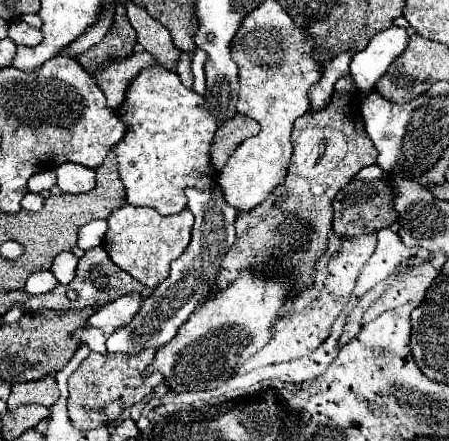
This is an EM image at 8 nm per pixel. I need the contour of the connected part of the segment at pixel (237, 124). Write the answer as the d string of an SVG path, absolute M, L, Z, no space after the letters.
M237 113L231 121L225 121L217 129L213 145L211 145L211 163L213 163L213 167L223 169L223 165L227 163L231 153L237 149L237 145L243 143L245 139L257 135L257 133L259 133L257 121L249 119L243 113Z

